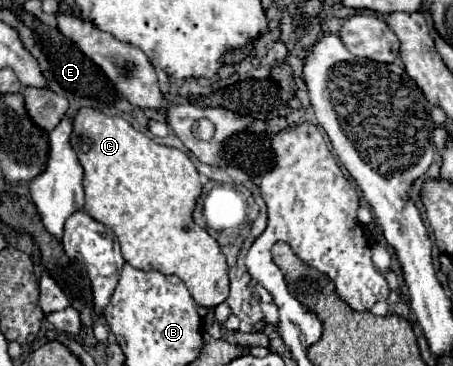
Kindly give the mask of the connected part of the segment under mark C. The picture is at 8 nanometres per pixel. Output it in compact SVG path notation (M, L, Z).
M82 107L76 111L72 121L70 145L76 151L78 161L84 169L84 211L92 219L114 231L122 245L124 259L132 267L142 271L156 269L164 275L178 275L186 283L190 295L198 305L216 307L226 301L230 289L226 257L220 251L216 239L210 237L208 231L198 227L192 219L194 205L202 193L200 175L192 159L174 147L158 145L148 135L134 129L126 119L104 115L92 107Z

